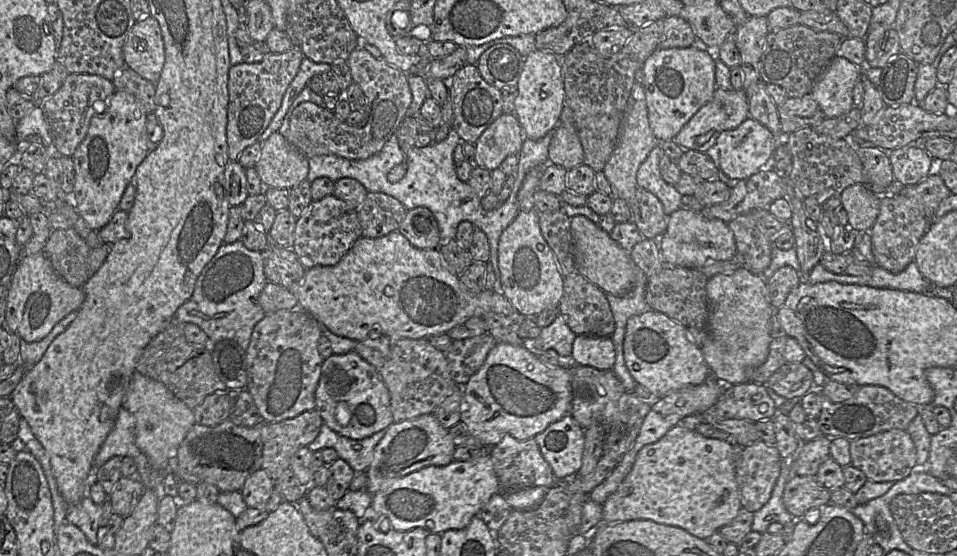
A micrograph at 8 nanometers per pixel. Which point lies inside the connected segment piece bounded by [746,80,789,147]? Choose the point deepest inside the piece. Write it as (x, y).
(762, 108)

